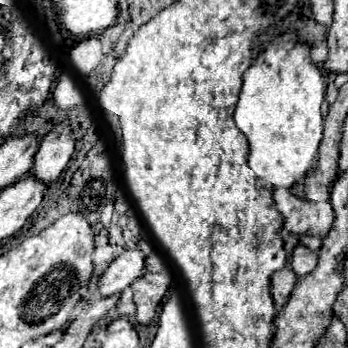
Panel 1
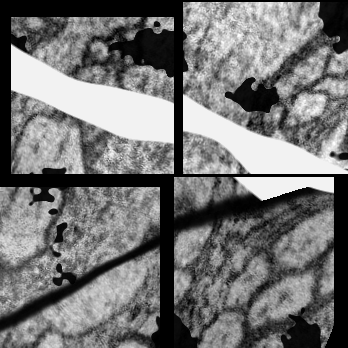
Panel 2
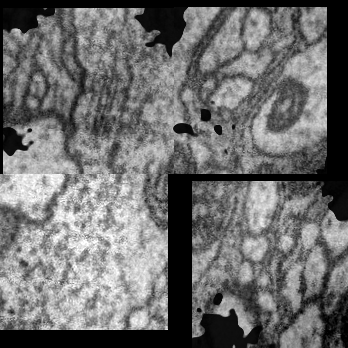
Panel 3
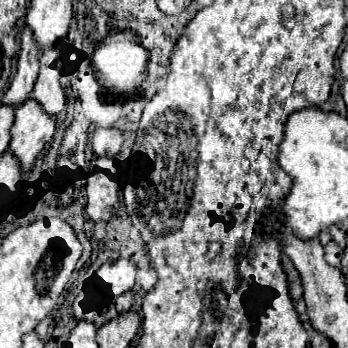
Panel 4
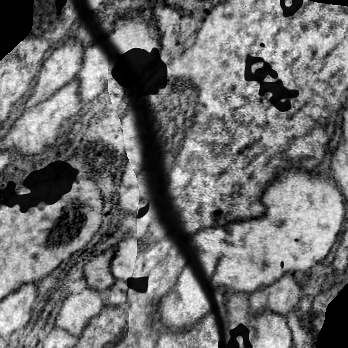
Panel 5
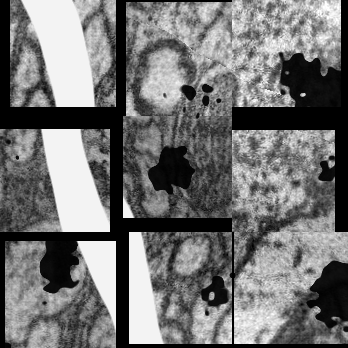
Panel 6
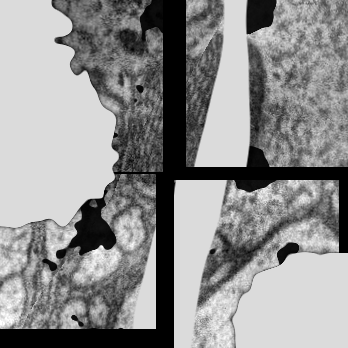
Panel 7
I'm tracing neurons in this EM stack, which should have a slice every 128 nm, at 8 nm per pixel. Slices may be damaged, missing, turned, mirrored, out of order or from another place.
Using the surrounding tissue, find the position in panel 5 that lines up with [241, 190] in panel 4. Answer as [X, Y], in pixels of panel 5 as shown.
[213, 185]

